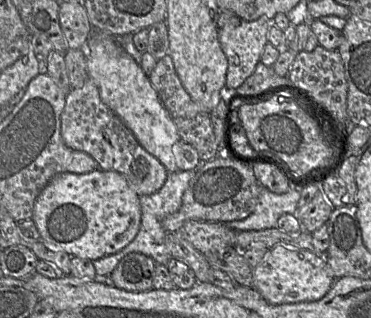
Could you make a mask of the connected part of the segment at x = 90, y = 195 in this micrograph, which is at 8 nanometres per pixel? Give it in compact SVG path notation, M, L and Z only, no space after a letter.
M98 170L88 174L62 173L55 176L37 197L32 220L41 240L47 245L63 250L71 257L95 261L127 247L140 230L141 217L140 196L130 188L125 177L116 171Z

